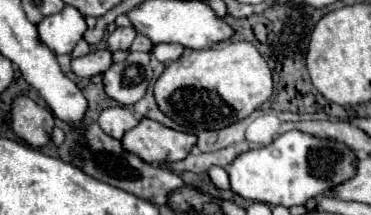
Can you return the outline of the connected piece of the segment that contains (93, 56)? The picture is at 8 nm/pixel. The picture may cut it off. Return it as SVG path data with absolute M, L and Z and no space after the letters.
M92 51L84 57L72 59L72 71L78 77L92 77L96 73L104 73L112 65L110 51Z

